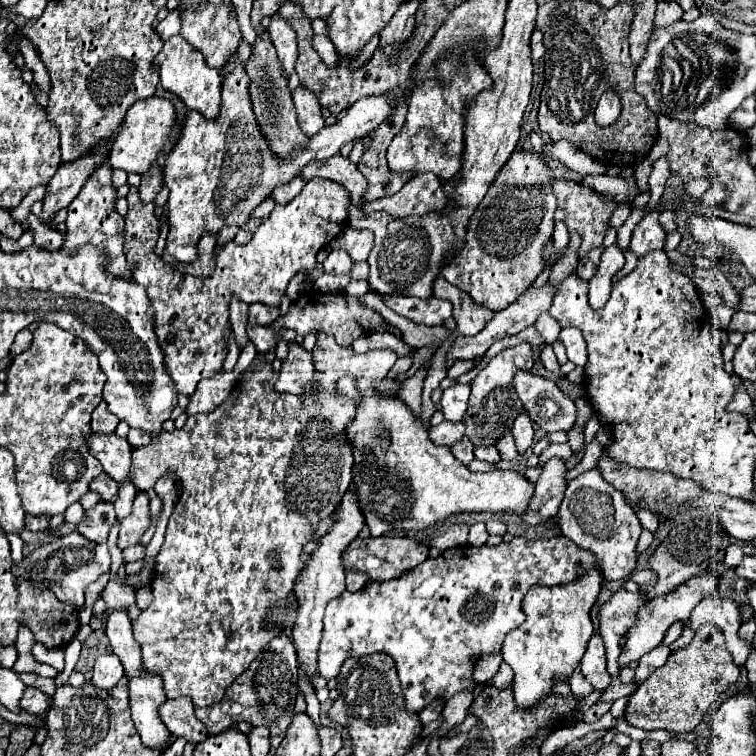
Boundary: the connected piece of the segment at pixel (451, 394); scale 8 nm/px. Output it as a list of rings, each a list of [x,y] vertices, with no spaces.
[[[455,383],[443,391],[441,409],[443,409],[447,421],[461,421],[463,419],[463,415],[467,411],[469,395],[471,395],[471,385],[461,385],[461,383]]]

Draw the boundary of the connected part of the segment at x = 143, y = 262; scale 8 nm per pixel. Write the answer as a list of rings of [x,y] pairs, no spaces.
[[[313,177],[293,201],[275,205],[271,215],[255,229],[249,243],[237,245],[235,241],[229,241],[223,249],[217,249],[217,269],[207,279],[183,275],[153,253],[159,239],[155,203],[143,203],[137,187],[129,187],[127,203],[125,255],[129,269],[133,279],[143,285],[151,297],[157,337],[161,337],[165,363],[169,365],[177,391],[193,395],[197,383],[217,375],[227,357],[227,341],[231,335],[229,301],[237,297],[247,303],[261,301],[279,307],[289,281],[297,273],[315,269],[317,253],[347,227],[351,195],[337,181]]]

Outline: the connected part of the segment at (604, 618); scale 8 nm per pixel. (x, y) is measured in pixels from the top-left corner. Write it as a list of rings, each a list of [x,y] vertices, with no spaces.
[[[621,589],[599,611],[599,633],[603,637],[605,647],[611,649],[611,659],[607,659],[607,671],[611,677],[619,675],[617,657],[621,651],[621,637],[627,633],[629,627],[637,623],[637,613],[647,603],[649,599],[643,593],[629,593]]]

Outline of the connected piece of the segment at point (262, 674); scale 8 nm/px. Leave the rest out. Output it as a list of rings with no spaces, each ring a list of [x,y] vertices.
[[[287,635],[275,637],[269,643],[269,649],[265,649],[245,673],[241,673],[229,687],[225,697],[211,707],[199,707],[195,709],[197,719],[201,719],[209,733],[221,733],[225,729],[235,727],[237,723],[245,721],[249,725],[263,725],[269,729],[271,737],[277,737],[279,733],[285,733],[293,709],[295,709],[295,697],[299,693],[297,687],[297,651]]]

